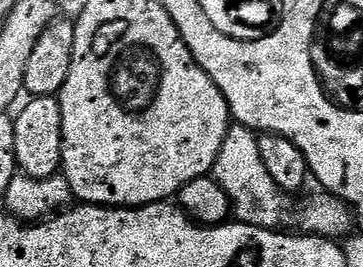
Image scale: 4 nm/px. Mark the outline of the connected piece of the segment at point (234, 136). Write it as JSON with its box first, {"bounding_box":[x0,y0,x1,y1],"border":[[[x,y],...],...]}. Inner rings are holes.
{"bounding_box":[212,125,294,230],"border":[[[231,125],[229,132],[224,136],[224,144],[220,144],[220,152],[214,161],[212,178],[217,182],[230,199],[230,214],[237,221],[249,226],[262,226],[266,230],[278,230],[281,222],[290,222],[294,214],[290,211],[290,202],[287,191],[281,190],[268,176],[268,168],[264,168],[264,160],[260,160],[260,148],[255,131],[246,126]]]}

